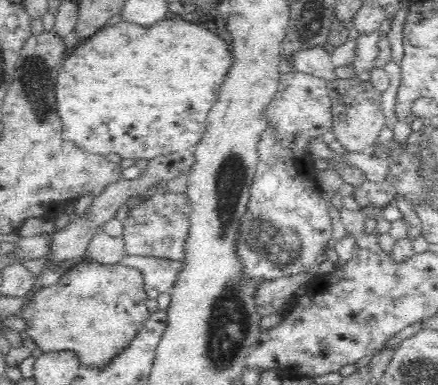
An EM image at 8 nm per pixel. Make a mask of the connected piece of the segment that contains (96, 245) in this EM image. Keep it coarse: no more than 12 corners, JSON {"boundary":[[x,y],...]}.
{"boundary":[[100,230],[90,237],[86,259],[120,263],[127,255],[123,235]]}

